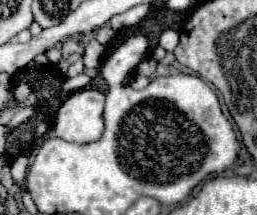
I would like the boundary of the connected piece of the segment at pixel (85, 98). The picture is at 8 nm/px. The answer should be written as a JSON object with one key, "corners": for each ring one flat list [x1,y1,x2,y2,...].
{"corners":[[80,90,72,94,58,110,54,132,58,138,76,144,100,140,104,120,104,94,98,90]]}

